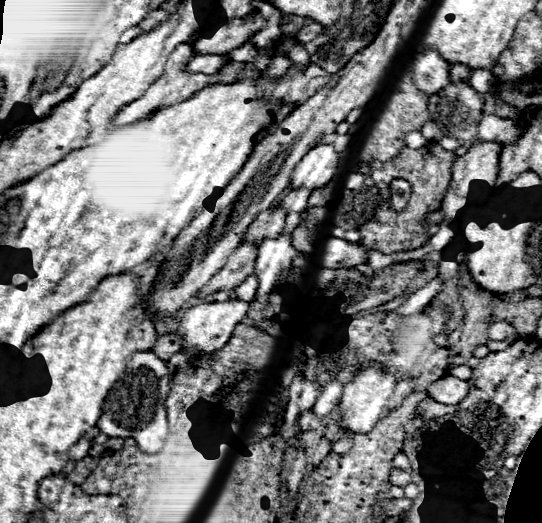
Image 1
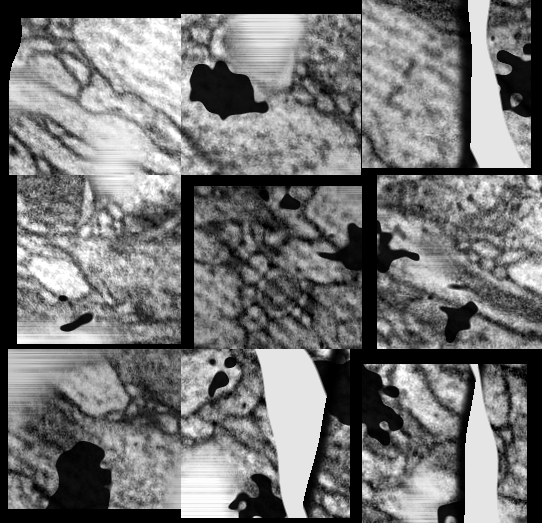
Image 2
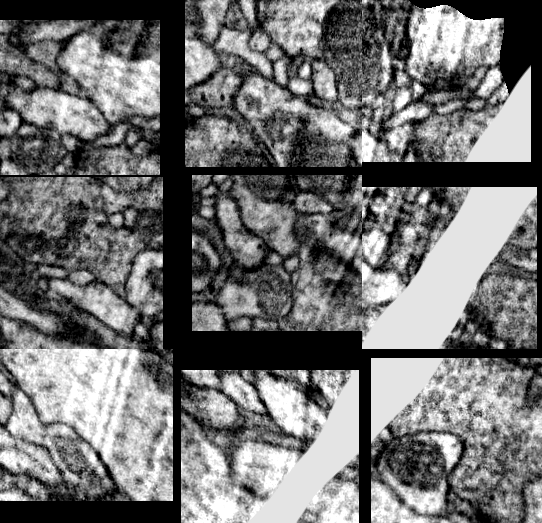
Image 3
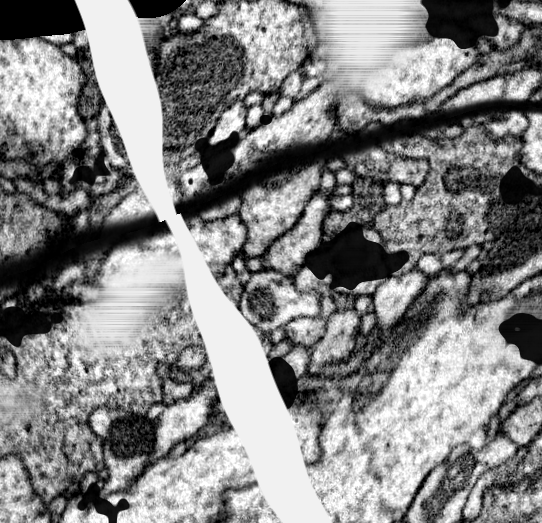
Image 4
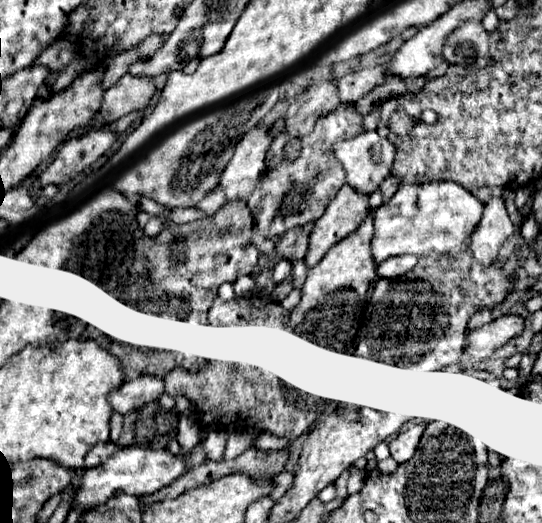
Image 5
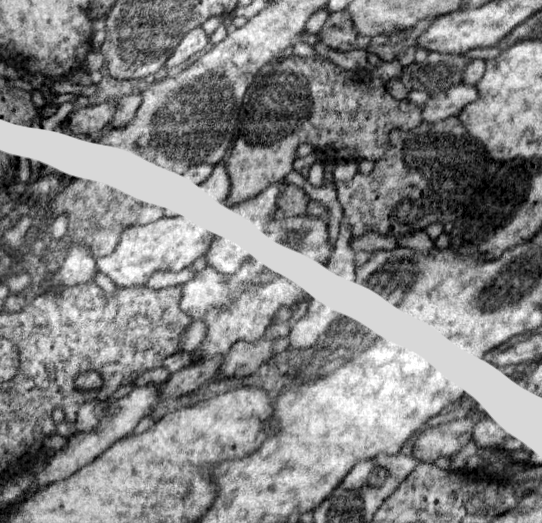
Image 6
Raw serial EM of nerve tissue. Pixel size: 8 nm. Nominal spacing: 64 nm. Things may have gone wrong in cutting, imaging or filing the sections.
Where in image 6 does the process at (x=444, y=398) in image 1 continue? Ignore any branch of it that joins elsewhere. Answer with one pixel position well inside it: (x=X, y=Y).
(x=193, y=42)

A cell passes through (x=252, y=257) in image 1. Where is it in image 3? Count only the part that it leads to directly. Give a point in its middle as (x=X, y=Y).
(x=245, y=396)

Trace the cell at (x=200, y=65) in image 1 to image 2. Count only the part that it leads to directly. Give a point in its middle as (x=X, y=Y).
(x=78, y=70)

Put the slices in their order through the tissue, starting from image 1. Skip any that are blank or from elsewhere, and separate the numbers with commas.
1, 2, 3, 4, 5, 6

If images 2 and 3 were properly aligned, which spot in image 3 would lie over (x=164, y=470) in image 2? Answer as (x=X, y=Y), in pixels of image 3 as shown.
(x=499, y=397)

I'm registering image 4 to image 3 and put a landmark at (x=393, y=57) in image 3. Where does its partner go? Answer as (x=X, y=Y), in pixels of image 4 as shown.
(x=93, y=120)

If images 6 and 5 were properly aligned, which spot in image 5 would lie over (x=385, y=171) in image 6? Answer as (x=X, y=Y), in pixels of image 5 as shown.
(x=206, y=290)

